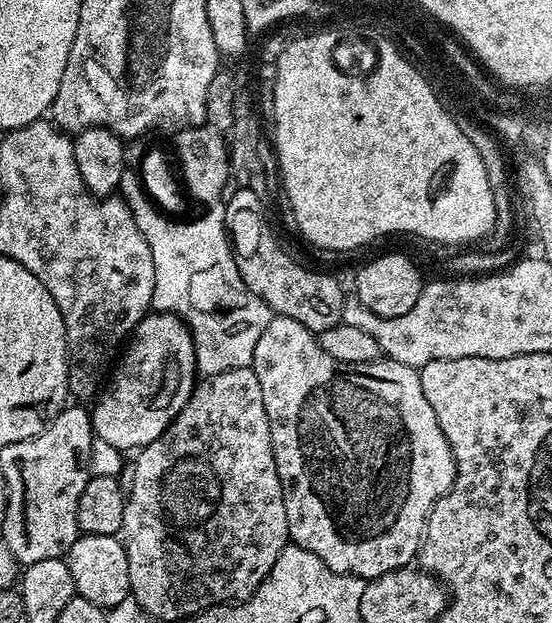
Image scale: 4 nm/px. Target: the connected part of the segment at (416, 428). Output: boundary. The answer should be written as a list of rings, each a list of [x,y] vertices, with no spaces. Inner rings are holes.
[[[272,316],[265,332],[261,332],[261,340],[257,340],[251,366],[257,380],[261,380],[269,424],[279,418],[279,426],[275,426],[275,438],[271,443],[277,476],[283,485],[288,539],[294,545],[313,552],[313,556],[329,564],[333,572],[352,574],[364,580],[410,567],[423,545],[433,504],[437,504],[437,500],[445,496],[449,488],[453,488],[456,476],[455,467],[451,465],[455,456],[445,432],[441,430],[441,424],[437,422],[437,412],[433,412],[433,404],[429,404],[425,396],[418,369],[383,360],[383,370],[387,370],[387,374],[379,370],[379,361],[351,364],[347,372],[330,372],[331,383],[327,386],[326,400],[331,405],[331,446],[291,446],[287,422],[295,418],[295,394],[299,394],[299,398],[305,397],[305,372],[299,372],[305,370],[305,366],[291,366],[295,358],[303,358],[303,354],[295,354],[295,342],[291,342],[291,346],[275,346],[275,316]],[[377,376],[395,378],[395,386],[403,390],[403,398],[399,398],[395,390],[389,390],[389,396],[377,396],[377,392],[371,396],[369,380],[381,380]],[[411,450],[415,450],[414,461],[419,463],[413,464],[413,474],[381,474],[389,472],[385,468],[386,461],[402,459],[403,454]],[[442,454],[447,466],[423,466],[422,462],[431,462]]]

